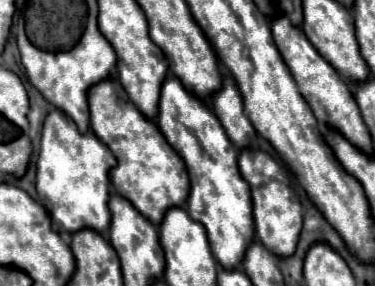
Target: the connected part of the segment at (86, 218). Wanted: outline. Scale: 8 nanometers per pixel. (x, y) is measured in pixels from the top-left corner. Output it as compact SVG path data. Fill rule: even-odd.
M59 109L49 111L49 115L43 121L43 131L41 131L41 153L37 159L37 193L39 193L39 201L43 205L47 205L53 213L53 223L59 225L61 229L65 229L67 233L79 231L79 229L95 229L99 233L105 233L109 227L109 207L107 207L107 199L109 199L109 169L115 167L115 157L109 151L109 147L93 133L79 133L77 125L67 119L67 115Z

